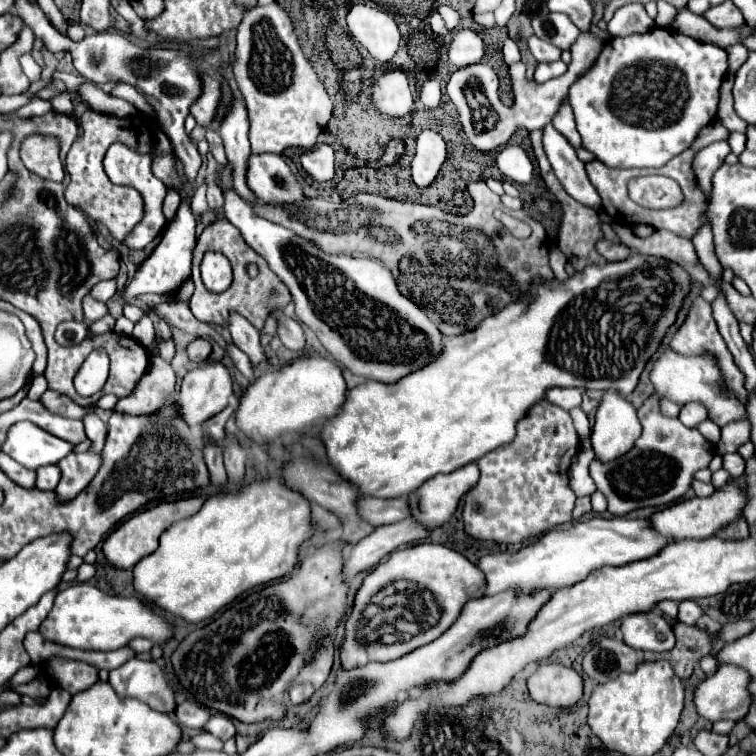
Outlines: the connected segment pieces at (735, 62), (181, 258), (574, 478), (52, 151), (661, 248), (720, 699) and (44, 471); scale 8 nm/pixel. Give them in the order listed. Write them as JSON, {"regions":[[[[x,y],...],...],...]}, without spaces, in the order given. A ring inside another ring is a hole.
{"regions":[[[[736,43],[726,47],[728,53],[728,73],[735,74],[742,66],[742,63],[748,59],[748,49],[744,49],[744,45]]],[[[184,197],[178,211],[176,211],[176,217],[164,227],[162,231],[162,239],[160,243],[156,245],[156,249],[138,265],[132,281],[126,285],[126,289],[120,293],[122,301],[128,303],[134,295],[140,295],[140,293],[168,293],[176,287],[182,285],[182,281],[188,279],[188,271],[192,267],[192,253],[194,253],[194,247],[196,247],[196,217],[190,209],[190,197]]],[[[578,451],[574,461],[572,461],[572,469],[570,469],[570,485],[576,493],[576,497],[582,497],[582,495],[592,495],[596,491],[596,485],[594,481],[590,479],[588,475],[588,467],[594,459],[594,451]]],[[[28,135],[20,147],[20,159],[32,173],[44,179],[62,181],[62,163],[58,157],[58,141],[54,135]]],[[[614,225],[614,231],[618,233],[620,241],[626,247],[632,247],[644,255],[654,255],[654,257],[662,257],[666,261],[672,261],[672,263],[680,265],[682,269],[686,269],[694,281],[714,285],[714,281],[708,277],[706,269],[700,265],[696,251],[694,251],[694,245],[688,237],[676,235],[672,231],[666,231],[666,229],[656,229],[650,237],[638,239],[632,233],[632,229],[624,227],[624,225]]],[[[720,665],[718,671],[706,677],[694,691],[696,713],[708,723],[720,719],[740,721],[748,711],[750,697],[746,691],[748,673],[734,665]]],[[[44,465],[40,469],[36,469],[36,487],[42,491],[48,489],[56,489],[60,481],[60,469],[56,465]]]]}

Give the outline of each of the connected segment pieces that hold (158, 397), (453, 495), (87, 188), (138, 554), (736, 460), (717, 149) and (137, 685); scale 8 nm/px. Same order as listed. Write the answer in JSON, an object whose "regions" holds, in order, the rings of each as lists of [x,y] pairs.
{"regions":[[[[156,341],[148,347],[150,351],[150,367],[136,387],[132,397],[120,399],[114,407],[114,413],[130,413],[130,415],[154,415],[164,409],[168,401],[174,401],[174,371],[168,361],[158,357]]],[[[468,463],[452,473],[436,475],[408,495],[410,517],[424,529],[434,529],[446,523],[458,507],[458,501],[478,481],[478,467]]],[[[84,111],[80,117],[80,133],[74,139],[68,153],[70,185],[66,191],[66,201],[82,209],[94,221],[104,223],[116,241],[124,241],[130,235],[130,231],[136,227],[136,223],[140,223],[144,217],[144,199],[134,187],[116,187],[104,173],[102,159],[110,143],[124,143],[138,153],[148,153],[148,147],[152,147],[150,123],[142,121],[140,117],[120,119],[114,115]]],[[[192,497],[188,501],[178,501],[178,503],[162,503],[154,509],[148,509],[148,511],[142,511],[142,513],[136,513],[132,515],[128,521],[124,521],[102,545],[102,553],[106,557],[106,561],[116,567],[116,569],[132,569],[142,557],[150,555],[156,547],[158,547],[158,539],[160,535],[172,527],[174,523],[182,521],[182,519],[188,519],[192,517],[204,503],[204,497]]],[[[730,453],[730,455],[724,455],[722,457],[724,459],[724,469],[730,473],[730,477],[740,477],[742,473],[744,473],[744,467],[746,467],[746,463],[744,463],[744,459],[738,455],[738,453]]],[[[720,141],[720,143],[712,143],[704,149],[700,149],[696,155],[694,155],[694,161],[692,161],[692,171],[696,175],[696,181],[704,193],[704,197],[710,201],[710,193],[712,193],[712,177],[716,173],[716,169],[724,163],[726,155],[730,153],[730,147],[726,141]]],[[[134,657],[110,671],[108,683],[118,697],[140,699],[148,707],[164,713],[172,713],[174,709],[174,691],[168,687],[162,669],[154,661]]]]}

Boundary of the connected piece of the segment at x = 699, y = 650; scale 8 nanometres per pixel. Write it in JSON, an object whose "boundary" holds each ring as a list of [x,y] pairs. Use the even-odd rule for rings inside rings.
{"boundary":[[[684,623],[674,625],[674,635],[676,635],[676,645],[674,645],[676,657],[670,657],[670,651],[666,651],[666,653],[648,651],[648,653],[644,653],[644,659],[650,659],[650,661],[666,659],[674,667],[676,675],[680,675],[682,679],[688,679],[692,675],[694,665],[704,655],[710,653],[710,639],[702,629],[690,627],[690,625],[684,625]]]}

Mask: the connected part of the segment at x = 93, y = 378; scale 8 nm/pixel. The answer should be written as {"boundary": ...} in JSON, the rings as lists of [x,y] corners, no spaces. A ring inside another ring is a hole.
{"boundary":[[[104,349],[92,351],[86,357],[74,377],[74,386],[79,395],[87,397],[102,390],[108,375],[108,355]]]}

